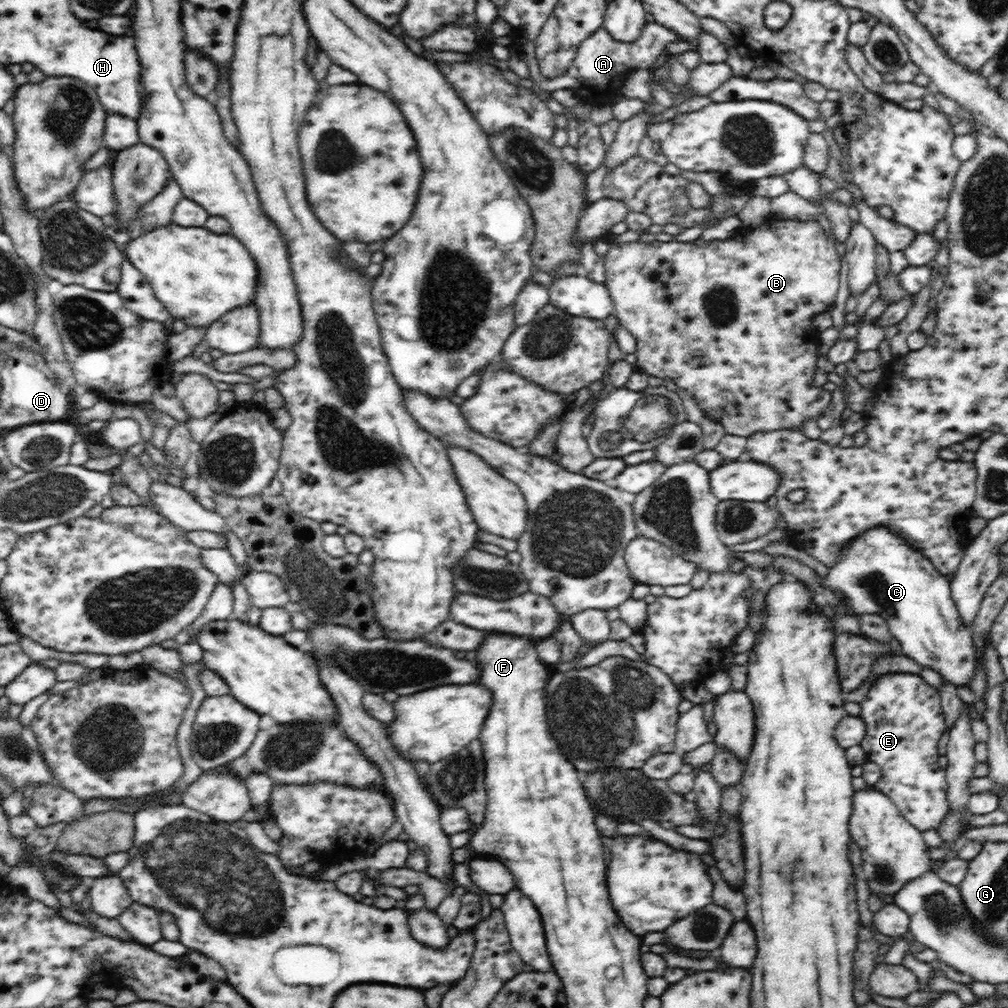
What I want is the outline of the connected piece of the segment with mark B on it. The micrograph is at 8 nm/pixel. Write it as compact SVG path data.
M796 219L768 220L762 222L747 236L732 235L729 239L721 241L706 241L702 245L686 242L654 241L641 243L636 240L632 243L617 246L613 240L617 236L609 233L605 239L610 245L605 260L606 288L610 293L615 308L614 315L619 320L622 329L628 330L636 339L635 367L648 376L658 378L671 378L679 388L688 390L697 402L703 415L708 420L722 424L725 434L743 436L748 438L756 432L772 432L772 430L786 430L786 428L805 429L804 420L816 420L820 414L826 414L832 404L832 393L823 386L813 386L812 381L816 374L816 361L818 356L818 331L812 326L812 318L830 312L836 302L838 288L840 288L840 255L836 244L822 229L816 220L798 221Z

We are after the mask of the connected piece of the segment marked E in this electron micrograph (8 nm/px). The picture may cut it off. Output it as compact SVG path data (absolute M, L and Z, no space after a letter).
M888 673L873 682L860 706L859 716L866 723L866 734L860 742L860 747L866 752L867 761L878 764L882 771L882 778L873 787L886 793L886 796L894 801L900 814L921 833L925 830L936 830L942 818L948 814L946 771L938 764L941 757L938 752L938 740L948 729L944 723L939 691L919 674Z

